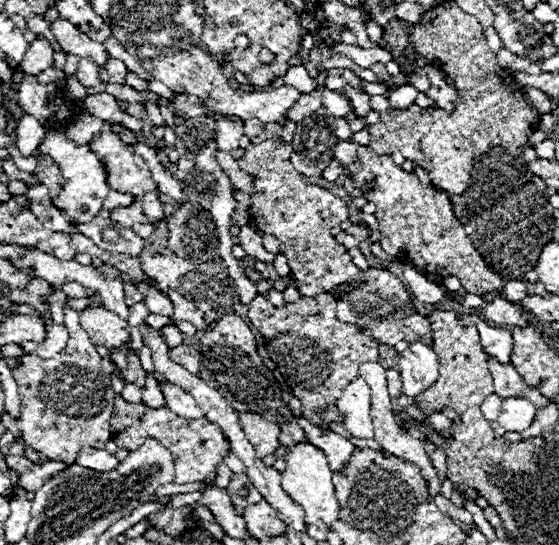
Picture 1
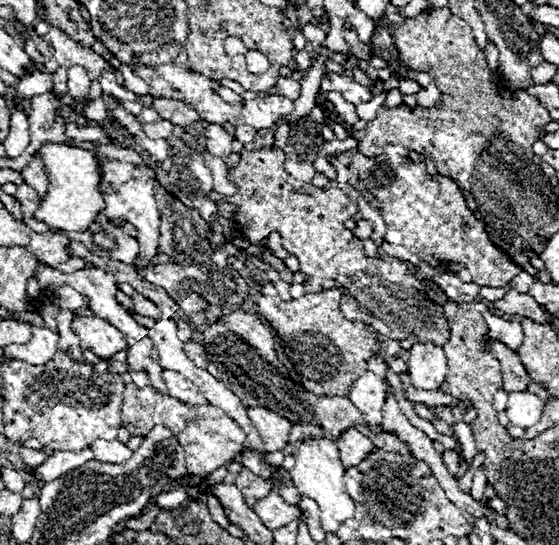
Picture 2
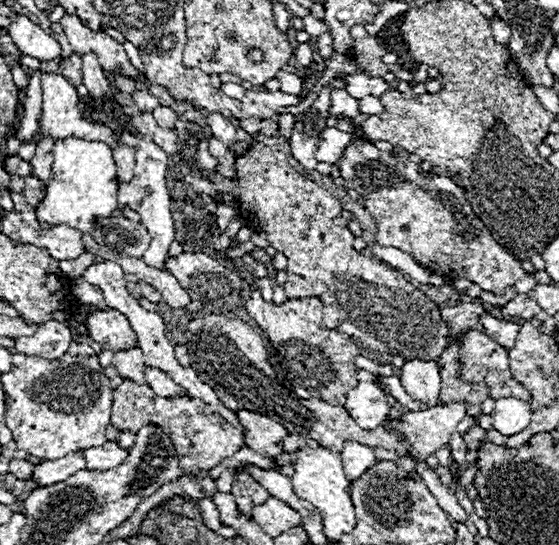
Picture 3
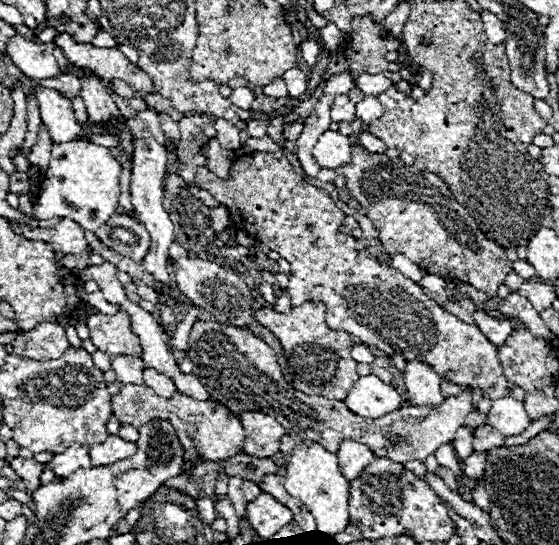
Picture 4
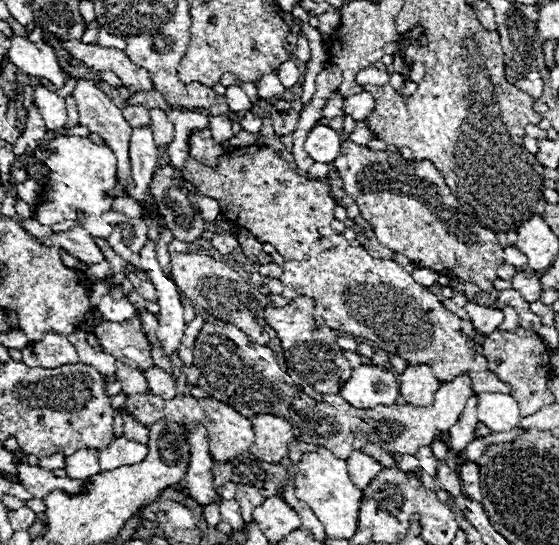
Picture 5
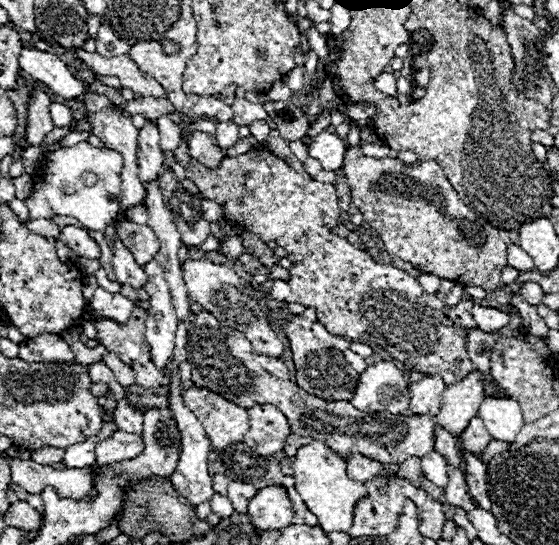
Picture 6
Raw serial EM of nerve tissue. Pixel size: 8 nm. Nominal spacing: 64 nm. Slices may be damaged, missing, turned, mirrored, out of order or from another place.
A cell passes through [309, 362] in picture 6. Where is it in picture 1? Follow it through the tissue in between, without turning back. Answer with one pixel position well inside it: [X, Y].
[318, 356]

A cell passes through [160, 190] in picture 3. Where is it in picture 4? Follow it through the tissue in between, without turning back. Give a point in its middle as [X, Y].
[150, 161]

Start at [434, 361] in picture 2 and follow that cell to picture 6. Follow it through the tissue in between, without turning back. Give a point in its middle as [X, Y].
[426, 395]

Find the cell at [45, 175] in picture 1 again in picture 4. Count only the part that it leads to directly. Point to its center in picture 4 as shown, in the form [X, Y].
[41, 154]

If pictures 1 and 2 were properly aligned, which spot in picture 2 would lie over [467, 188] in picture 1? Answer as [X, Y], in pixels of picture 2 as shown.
[476, 182]

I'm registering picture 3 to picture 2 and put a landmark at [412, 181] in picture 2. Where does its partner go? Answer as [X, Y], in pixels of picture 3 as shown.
[406, 182]

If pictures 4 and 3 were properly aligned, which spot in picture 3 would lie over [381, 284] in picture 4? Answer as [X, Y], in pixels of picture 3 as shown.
[380, 283]

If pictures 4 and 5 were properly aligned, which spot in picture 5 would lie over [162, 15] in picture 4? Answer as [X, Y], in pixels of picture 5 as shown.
[155, 9]

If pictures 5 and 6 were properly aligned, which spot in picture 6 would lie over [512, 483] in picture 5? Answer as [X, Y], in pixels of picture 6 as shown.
[519, 489]

